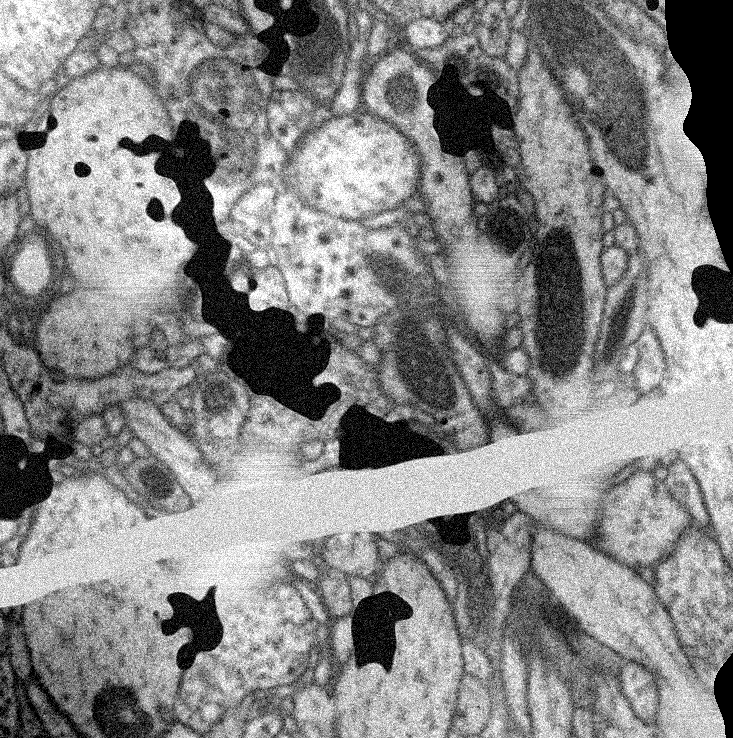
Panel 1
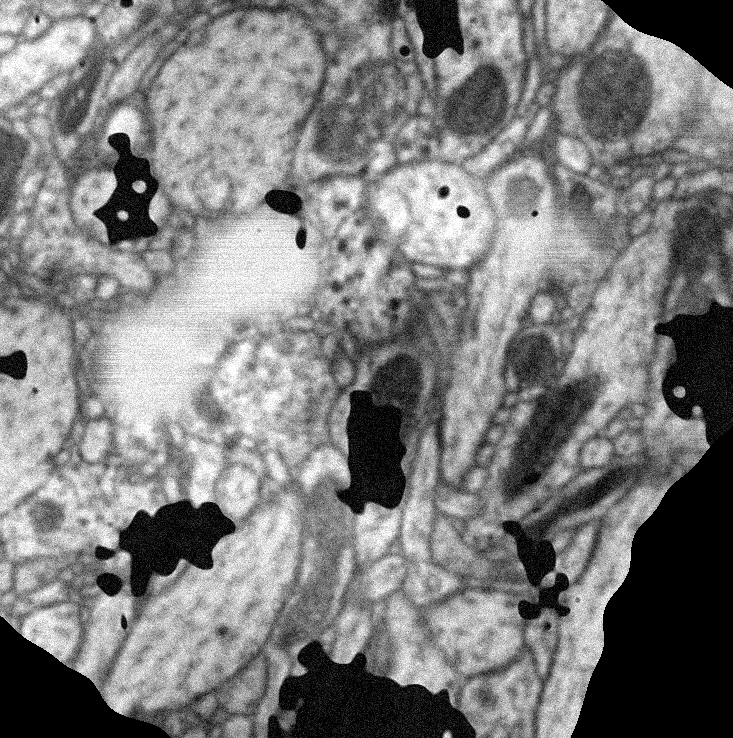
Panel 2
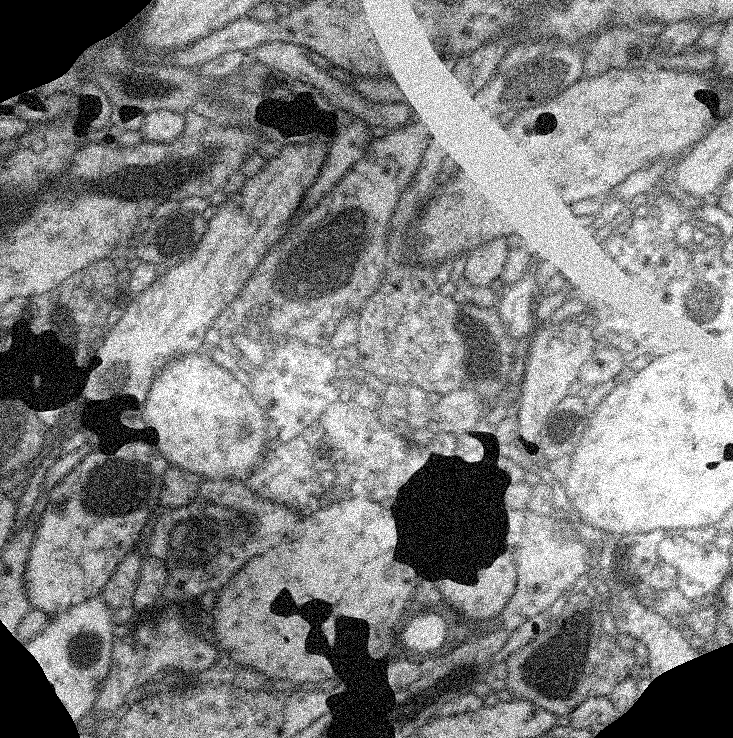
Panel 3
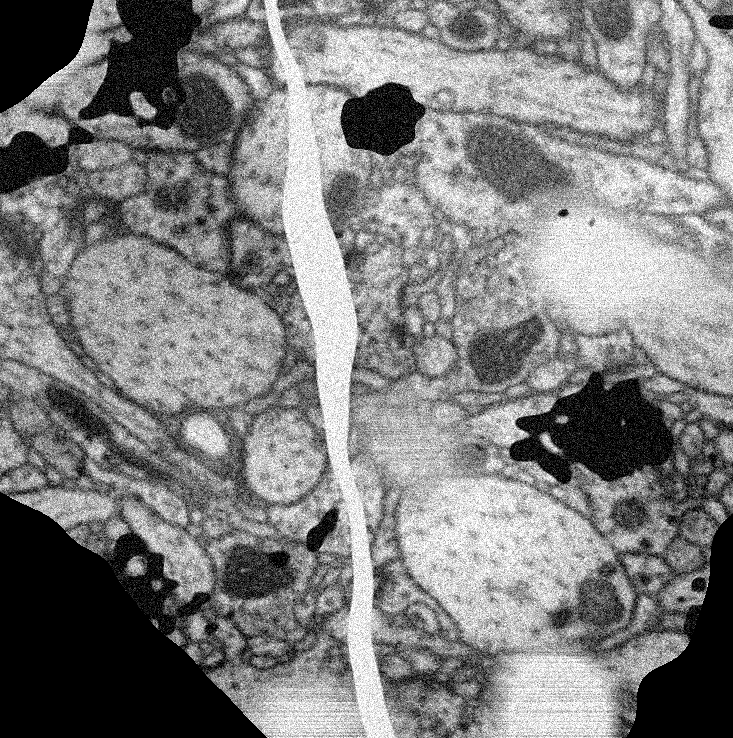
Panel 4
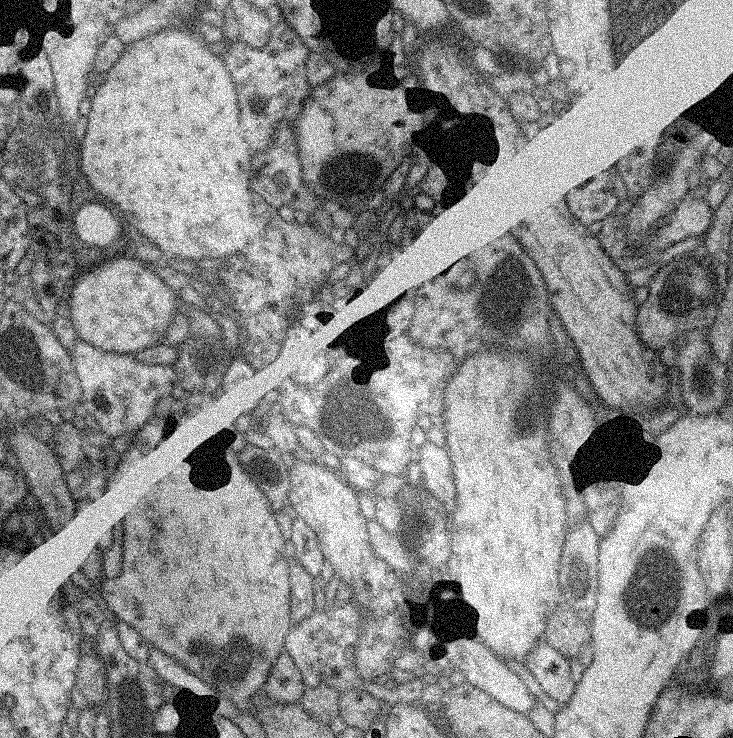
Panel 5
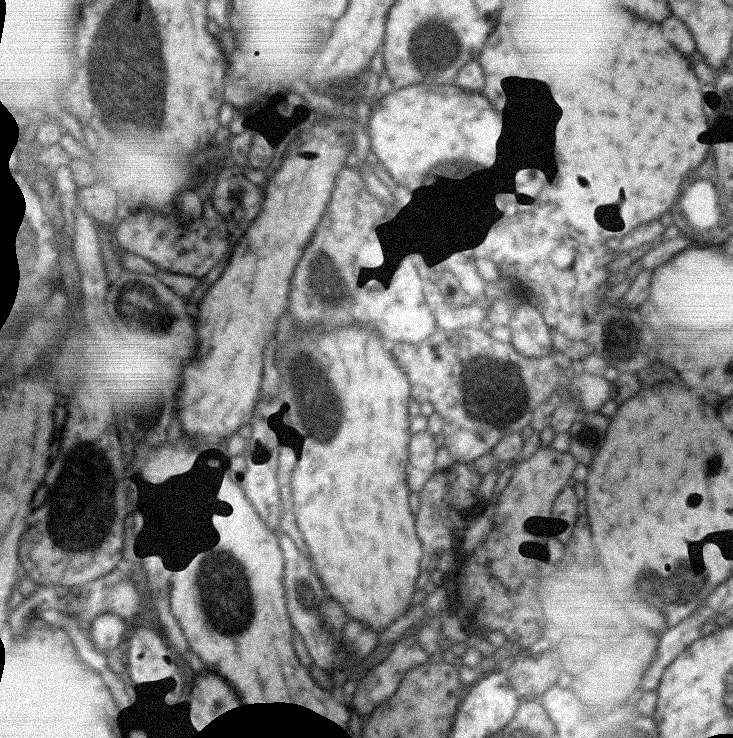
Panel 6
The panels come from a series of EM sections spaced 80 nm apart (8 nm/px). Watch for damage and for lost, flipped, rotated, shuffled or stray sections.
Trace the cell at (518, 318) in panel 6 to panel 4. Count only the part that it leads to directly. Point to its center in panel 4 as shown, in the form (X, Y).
(434, 355)

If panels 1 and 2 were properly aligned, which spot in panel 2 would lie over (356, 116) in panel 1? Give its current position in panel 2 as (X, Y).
(472, 180)

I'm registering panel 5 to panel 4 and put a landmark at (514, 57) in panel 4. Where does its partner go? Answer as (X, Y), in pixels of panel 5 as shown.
(591, 248)

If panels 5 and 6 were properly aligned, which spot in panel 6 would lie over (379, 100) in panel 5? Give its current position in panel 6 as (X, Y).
(408, 122)

